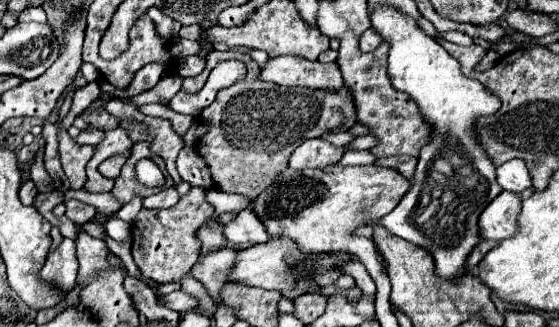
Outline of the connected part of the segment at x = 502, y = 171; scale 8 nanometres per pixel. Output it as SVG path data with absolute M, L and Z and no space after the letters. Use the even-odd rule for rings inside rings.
M510 160L498 168L498 184L502 190L522 192L532 186L532 180L522 160Z

